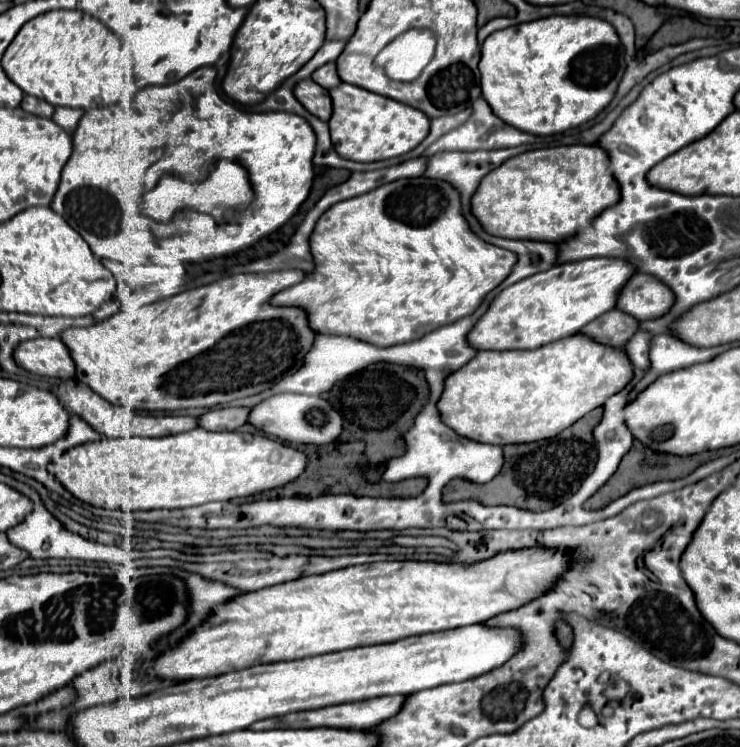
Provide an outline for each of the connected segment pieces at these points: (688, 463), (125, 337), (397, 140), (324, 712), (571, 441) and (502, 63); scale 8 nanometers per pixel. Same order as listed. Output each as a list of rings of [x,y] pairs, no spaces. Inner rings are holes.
[[[635,439],[631,451],[629,451],[619,463],[619,469],[615,471],[615,475],[613,475],[583,507],[585,507],[585,509],[601,509],[601,507],[605,507],[607,503],[619,499],[621,495],[625,495],[627,491],[631,491],[633,487],[647,485],[647,483],[653,483],[653,481],[663,481],[663,479],[679,479],[679,477],[685,477],[685,475],[693,473],[699,465],[711,461],[711,459],[717,459],[717,457],[719,457],[719,451],[707,451],[707,453],[697,453],[697,455],[657,453],[657,451],[645,447],[639,439]]]
[[[289,269],[289,271],[273,271],[273,273],[239,273],[239,275],[229,275],[223,277],[219,281],[213,281],[209,285],[197,287],[197,289],[189,289],[183,291],[179,295],[173,295],[169,299],[161,299],[155,301],[151,305],[145,305],[129,315],[125,315],[125,311],[115,313],[113,317],[99,321],[97,325],[91,327],[73,327],[73,329],[65,329],[65,333],[61,333],[61,339],[65,341],[65,345],[69,345],[69,351],[73,353],[73,361],[77,365],[77,379],[87,383],[91,389],[95,389],[97,395],[101,395],[103,399],[107,399],[113,405],[125,405],[129,409],[147,409],[147,411],[177,411],[177,409],[189,409],[189,407],[215,407],[221,403],[231,403],[235,399],[243,399],[243,397],[251,397],[261,393],[261,383],[275,383],[281,377],[289,377],[293,375],[299,367],[303,367],[305,363],[305,355],[311,351],[313,343],[315,343],[315,331],[309,327],[309,315],[305,309],[301,307],[275,307],[269,303],[269,299],[299,283],[301,279],[305,279],[305,273],[301,269]]]
[[[341,83],[329,93],[333,99],[333,115],[329,119],[331,141],[335,151],[345,159],[365,163],[391,159],[415,149],[429,133],[429,117],[405,103],[381,97],[351,83]]]
[[[393,695],[393,697],[375,697],[375,699],[365,699],[357,703],[343,703],[343,705],[331,705],[331,707],[321,707],[305,713],[291,713],[285,717],[277,719],[265,719],[259,723],[253,723],[251,727],[261,727],[261,731],[267,729],[297,729],[297,727],[339,727],[339,729],[373,729],[373,725],[379,725],[391,717],[395,717],[401,707],[405,705],[407,697]]]
[[[595,409],[593,413],[585,415],[585,419],[571,425],[567,431],[563,431],[553,439],[535,441],[527,445],[507,445],[505,465],[493,481],[479,485],[467,479],[453,479],[443,489],[443,499],[445,501],[475,499],[483,505],[513,505],[531,511],[545,511],[563,503],[581,487],[585,475],[591,473],[595,467],[597,445],[593,439],[593,429],[599,425],[601,417],[603,409]]]
[[[551,15],[489,35],[481,47],[479,71],[483,97],[497,117],[517,129],[525,129],[525,133],[553,135],[595,119],[611,103],[625,73],[625,49],[615,27],[605,19]]]

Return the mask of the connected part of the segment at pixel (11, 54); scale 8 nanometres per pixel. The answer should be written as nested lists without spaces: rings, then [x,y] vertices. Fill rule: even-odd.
[[[49,11],[27,21],[7,47],[1,67],[9,79],[23,89],[23,93],[49,101],[55,107],[79,107],[85,111],[93,107],[105,107],[105,97],[113,97],[113,89],[125,89],[119,37],[85,13],[79,19],[79,11]]]

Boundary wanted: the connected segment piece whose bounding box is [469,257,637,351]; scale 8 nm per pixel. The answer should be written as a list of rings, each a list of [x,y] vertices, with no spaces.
[[[591,257],[569,261],[551,267],[545,273],[531,275],[503,289],[491,303],[489,311],[477,321],[469,333],[469,343],[475,349],[535,349],[567,335],[579,333],[593,317],[607,313],[617,305],[617,299],[637,273],[637,267],[617,257]]]

